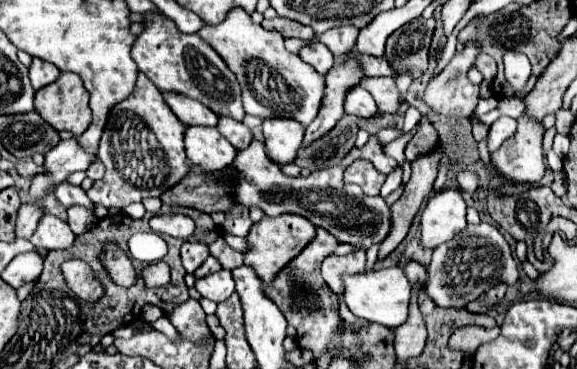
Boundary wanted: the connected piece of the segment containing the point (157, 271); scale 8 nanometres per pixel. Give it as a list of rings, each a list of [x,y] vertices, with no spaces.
[[[148,264],[142,270],[142,280],[146,284],[146,288],[164,288],[170,282],[170,268],[168,264]]]

